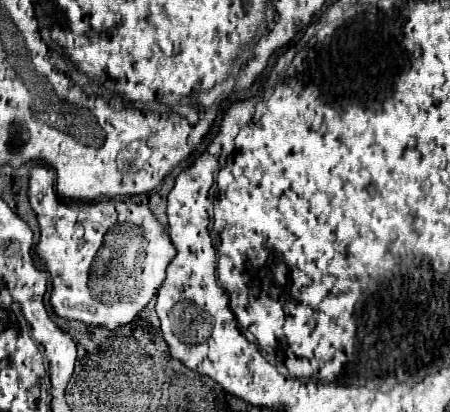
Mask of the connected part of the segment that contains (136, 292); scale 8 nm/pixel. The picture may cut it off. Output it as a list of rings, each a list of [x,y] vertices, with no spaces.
[[[47,165],[34,166],[28,178],[28,200],[32,210],[36,212],[40,226],[36,254],[52,276],[50,306],[56,316],[66,320],[78,320],[86,326],[104,326],[108,330],[126,326],[146,308],[146,304],[164,282],[166,266],[176,254],[168,232],[144,204],[136,204],[132,200],[108,198],[95,202],[87,201],[87,204],[62,202],[54,190],[55,178],[54,170]]]

